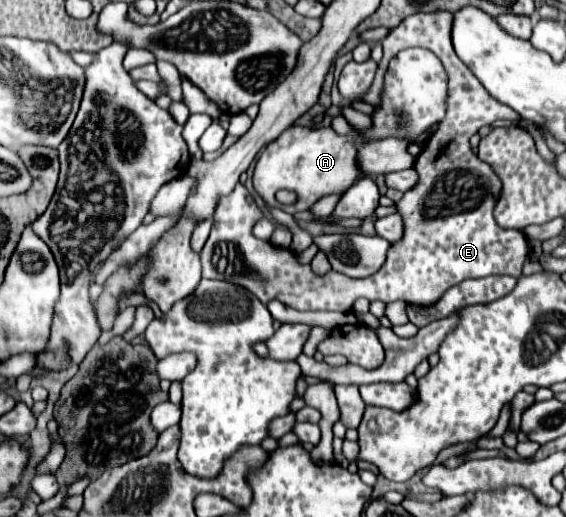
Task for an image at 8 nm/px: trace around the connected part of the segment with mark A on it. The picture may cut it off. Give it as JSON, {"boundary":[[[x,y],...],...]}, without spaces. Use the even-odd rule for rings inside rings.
{"boundary":[[[292,124],[274,142],[270,142],[258,156],[254,166],[252,186],[258,192],[258,196],[262,196],[270,206],[282,208],[288,214],[296,214],[308,210],[322,196],[344,192],[360,178],[362,172],[358,172],[358,148],[350,138],[336,134],[328,126],[306,128]],[[278,190],[296,192],[296,202],[280,204],[276,200]]]}

